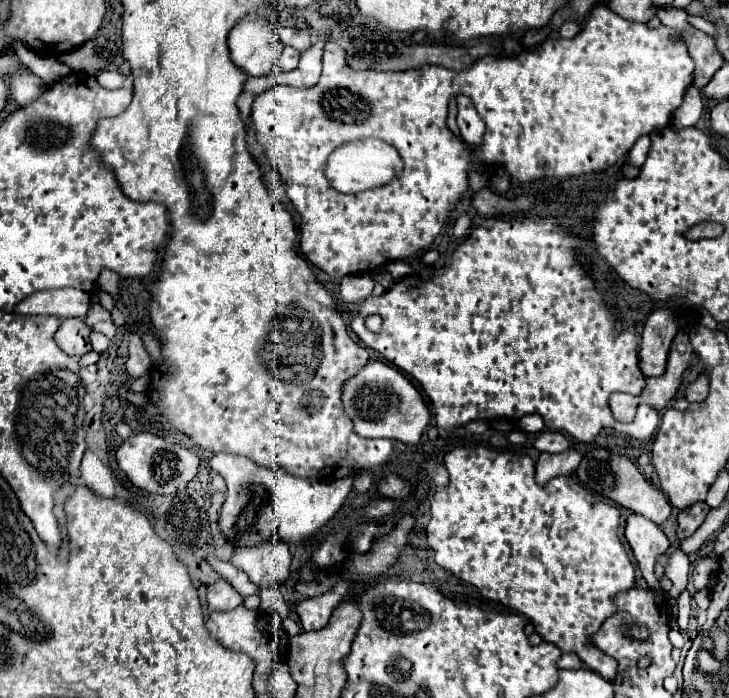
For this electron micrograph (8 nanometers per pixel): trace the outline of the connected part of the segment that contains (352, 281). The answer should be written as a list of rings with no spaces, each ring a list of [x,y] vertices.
[[[370,273],[366,275],[348,275],[340,283],[340,297],[344,303],[360,303],[370,297],[374,287],[374,279]]]

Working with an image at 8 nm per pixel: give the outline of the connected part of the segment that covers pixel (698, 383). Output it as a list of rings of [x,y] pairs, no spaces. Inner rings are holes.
[[[700,375],[696,381],[692,381],[686,389],[686,399],[688,401],[704,401],[708,395],[708,377]]]

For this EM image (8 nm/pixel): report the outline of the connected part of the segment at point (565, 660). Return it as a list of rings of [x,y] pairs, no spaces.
[[[564,653],[564,655],[560,657],[558,667],[560,667],[560,669],[582,669],[584,663],[580,661],[578,655],[574,655],[574,653]]]

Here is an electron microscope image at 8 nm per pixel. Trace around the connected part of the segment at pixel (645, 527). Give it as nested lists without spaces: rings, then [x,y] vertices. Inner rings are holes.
[[[630,515],[626,521],[626,539],[634,551],[634,557],[638,561],[638,567],[640,567],[646,583],[667,599],[667,592],[662,590],[654,574],[656,559],[662,553],[666,553],[670,547],[670,541],[664,535],[664,531],[656,523],[652,523],[640,515]]]

